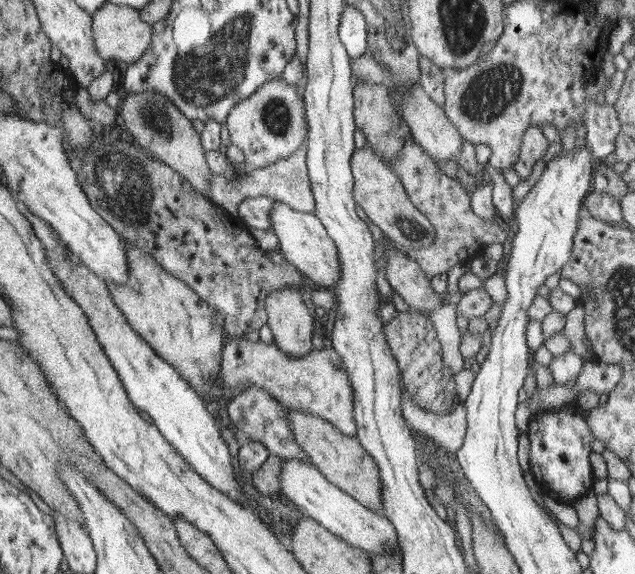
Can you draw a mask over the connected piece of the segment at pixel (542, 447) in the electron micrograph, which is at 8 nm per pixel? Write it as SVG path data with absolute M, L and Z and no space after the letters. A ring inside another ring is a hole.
M575 403L534 414L525 434L529 439L529 470L534 478L533 482L545 495L557 504L569 507L575 499L591 490L594 478L588 455L595 438L585 423L585 414L581 415Z

